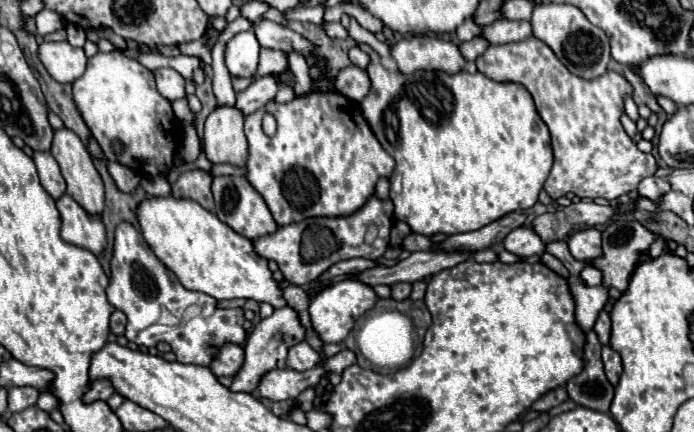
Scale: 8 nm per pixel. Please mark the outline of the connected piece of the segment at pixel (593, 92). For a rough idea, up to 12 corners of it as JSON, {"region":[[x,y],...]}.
{"region":[[533,36],[475,64],[531,92],[553,200],[615,200],[657,172],[621,126],[633,86],[571,74]]}

